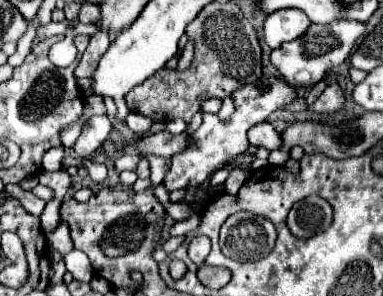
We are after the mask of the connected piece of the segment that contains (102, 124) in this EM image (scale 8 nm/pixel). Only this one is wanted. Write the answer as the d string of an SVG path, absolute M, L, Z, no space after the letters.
M106 115L90 117L90 126L82 130L80 138L74 144L74 150L80 158L86 158L108 137L110 121Z

